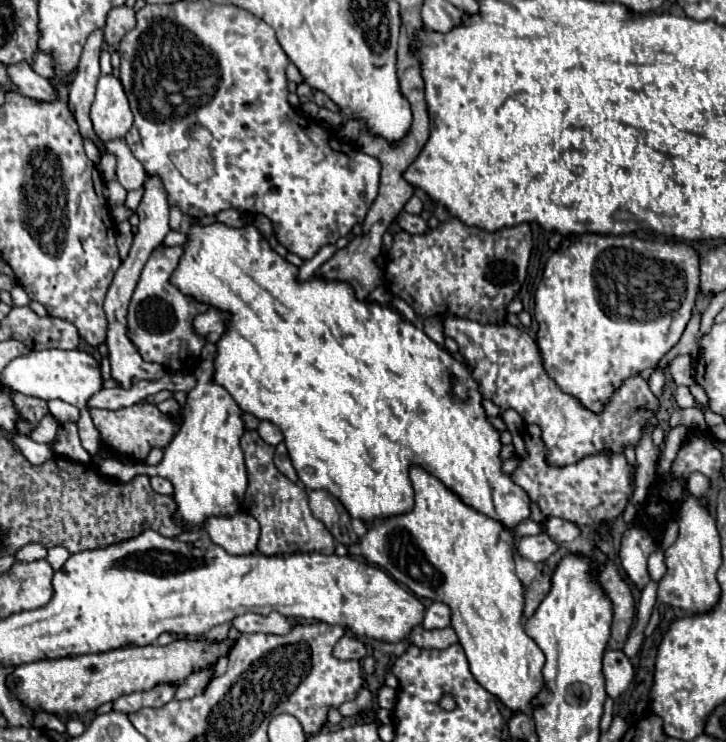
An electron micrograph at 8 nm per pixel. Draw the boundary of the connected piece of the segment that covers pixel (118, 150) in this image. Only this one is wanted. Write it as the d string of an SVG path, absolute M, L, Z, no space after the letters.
M111 140L111 142L99 142L101 150L113 152L117 156L117 180L125 190L141 188L147 172L143 170L141 162L131 154L129 146L123 140Z

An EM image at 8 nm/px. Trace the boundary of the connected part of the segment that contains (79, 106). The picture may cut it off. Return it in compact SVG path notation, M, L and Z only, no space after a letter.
M95 30L83 48L79 68L77 68L77 74L71 82L71 92L69 92L69 104L75 112L79 132L83 138L89 138L93 142L99 142L99 138L95 136L95 130L93 130L93 124L89 118L89 108L93 104L95 86L101 76L101 70L99 70L101 44L103 44L103 30Z

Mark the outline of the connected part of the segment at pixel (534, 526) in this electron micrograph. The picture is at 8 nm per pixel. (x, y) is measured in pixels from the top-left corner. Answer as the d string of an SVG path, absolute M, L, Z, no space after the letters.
M411 466L409 478L415 490L413 510L401 516L373 520L367 526L367 534L361 536L359 542L351 546L351 552L387 570L397 582L405 584L415 596L445 602L453 612L451 626L455 628L459 644L463 646L469 658L475 680L491 694L495 694L513 712L531 710L533 708L531 698L543 688L541 668L545 664L545 656L541 648L523 630L525 588L515 574L513 558L515 558L515 540L519 536L539 534L541 532L539 522L527 520L515 528L505 528L505 524L467 506L453 490L449 490L439 478L435 478L421 466Z

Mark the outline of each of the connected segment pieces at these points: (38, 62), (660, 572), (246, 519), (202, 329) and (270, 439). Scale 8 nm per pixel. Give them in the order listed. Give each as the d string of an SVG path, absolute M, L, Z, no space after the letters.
M37 52L35 60L33 60L33 70L37 74L41 74L43 78L51 78L53 76L53 58L45 52Z
M653 552L647 560L647 568L649 568L649 576L653 582L659 582L665 576L665 560L663 560L663 552Z
M239 512L229 518L209 518L205 522L209 538L223 546L233 556L253 554L259 540L259 524L247 512Z
M209 308L209 312L195 316L193 332L197 332L199 336L205 336L207 342L217 342L225 332L225 320L227 316L223 312Z
M261 420L259 422L259 428L257 428L257 432L259 432L259 436L267 442L267 444L279 444L281 440L283 440L283 434L281 434L281 430L273 424L273 422L269 422L269 420Z

